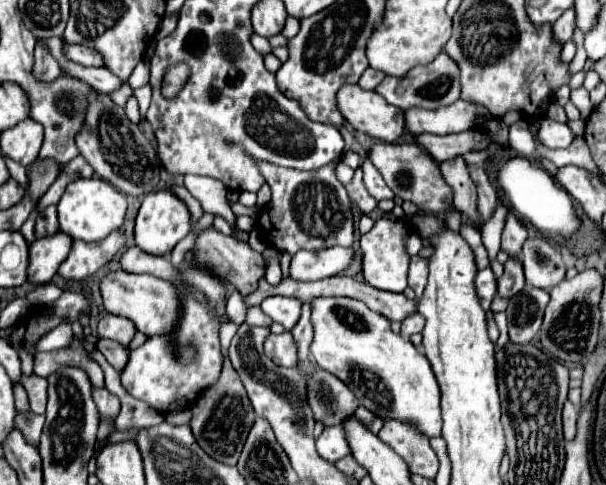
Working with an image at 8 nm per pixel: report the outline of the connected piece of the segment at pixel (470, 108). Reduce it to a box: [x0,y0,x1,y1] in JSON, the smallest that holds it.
[405,101,491,135]

